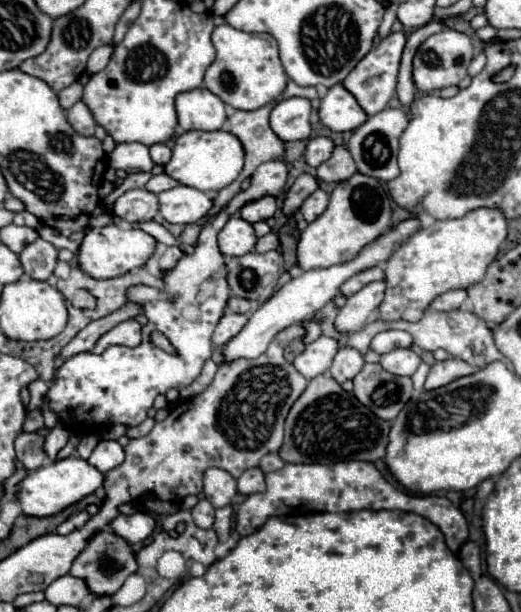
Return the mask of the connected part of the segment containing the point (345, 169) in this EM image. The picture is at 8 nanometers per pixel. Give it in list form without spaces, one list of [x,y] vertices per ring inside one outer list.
[[[335,146],[331,158],[323,162],[317,168],[317,180],[325,184],[335,184],[335,182],[345,182],[355,174],[355,162],[351,158],[351,152],[345,146]]]

